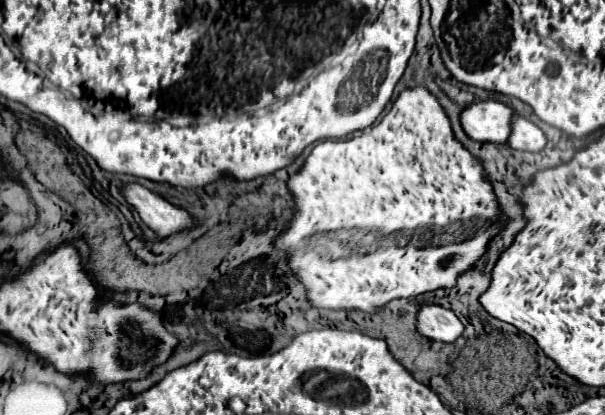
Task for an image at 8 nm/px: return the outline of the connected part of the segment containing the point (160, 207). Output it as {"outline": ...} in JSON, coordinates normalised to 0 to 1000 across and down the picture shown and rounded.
{"outline":[[[228,441],[202,446],[202,470],[208,489],[228,508],[231,528],[261,571],[278,571],[291,557],[304,557],[317,547],[317,523],[301,499],[278,489],[271,475],[245,460]]]}

